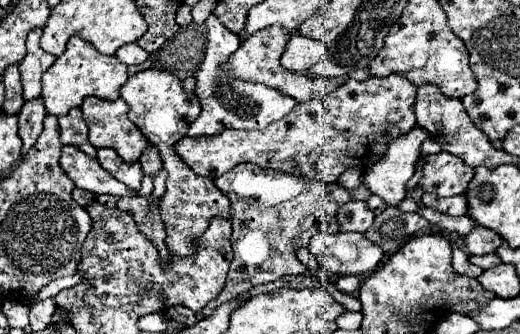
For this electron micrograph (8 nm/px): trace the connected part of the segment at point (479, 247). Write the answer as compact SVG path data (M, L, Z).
M475 226L473 232L465 236L467 252L469 254L479 254L479 256L495 252L501 242L503 242L501 236L497 236L495 232L489 232L487 228L481 228L481 226Z

